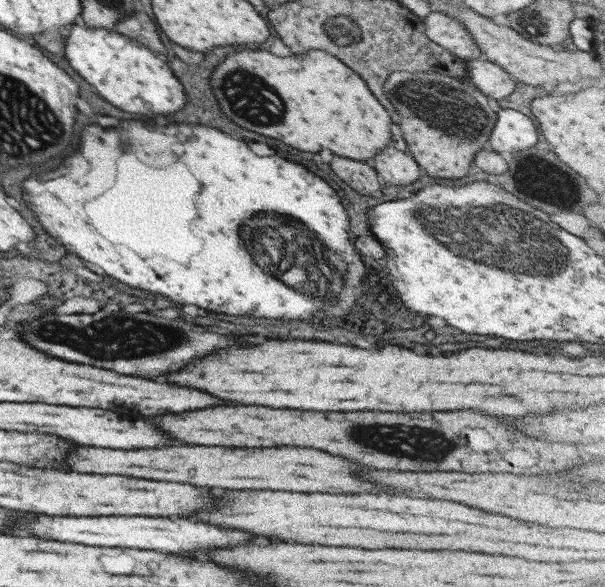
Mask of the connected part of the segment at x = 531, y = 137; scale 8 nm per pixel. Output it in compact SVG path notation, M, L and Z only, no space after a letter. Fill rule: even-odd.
M502 108L497 113L497 122L487 147L508 157L506 153L518 153L534 147L539 134L540 131L528 116L514 109Z

